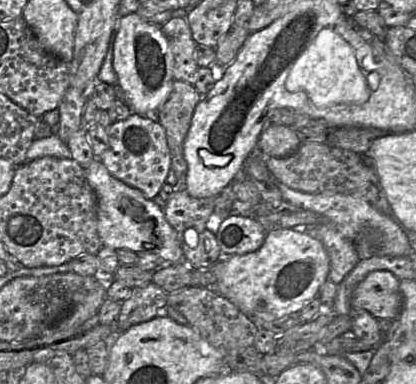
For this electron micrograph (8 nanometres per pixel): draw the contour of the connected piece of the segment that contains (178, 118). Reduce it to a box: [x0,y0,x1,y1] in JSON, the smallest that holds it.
[155,80,202,187]

